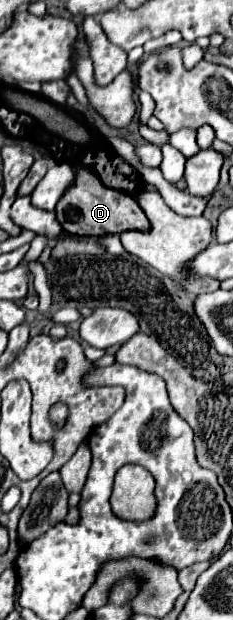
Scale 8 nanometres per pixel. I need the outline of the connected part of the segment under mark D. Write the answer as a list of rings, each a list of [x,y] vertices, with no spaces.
[[[87,169],[77,171],[75,185],[61,197],[55,211],[63,231],[79,237],[107,237],[121,235],[125,231],[149,231],[149,219],[145,217],[139,203],[131,195],[123,195],[121,191],[105,187],[101,179],[97,179],[97,175]]]

